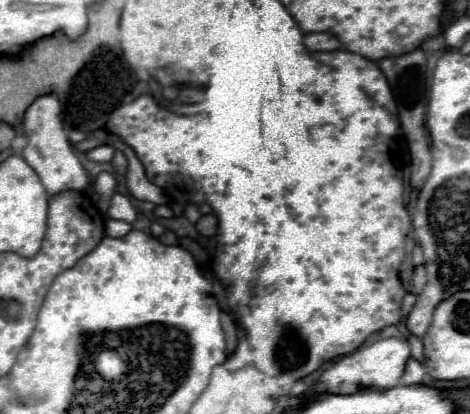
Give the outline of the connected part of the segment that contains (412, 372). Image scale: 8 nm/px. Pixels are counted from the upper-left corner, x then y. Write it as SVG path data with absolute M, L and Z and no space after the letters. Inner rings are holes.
M409 360L407 362L407 368L405 368L405 374L401 378L401 384L409 386L409 384L421 384L425 378L425 368L417 362L417 360Z

